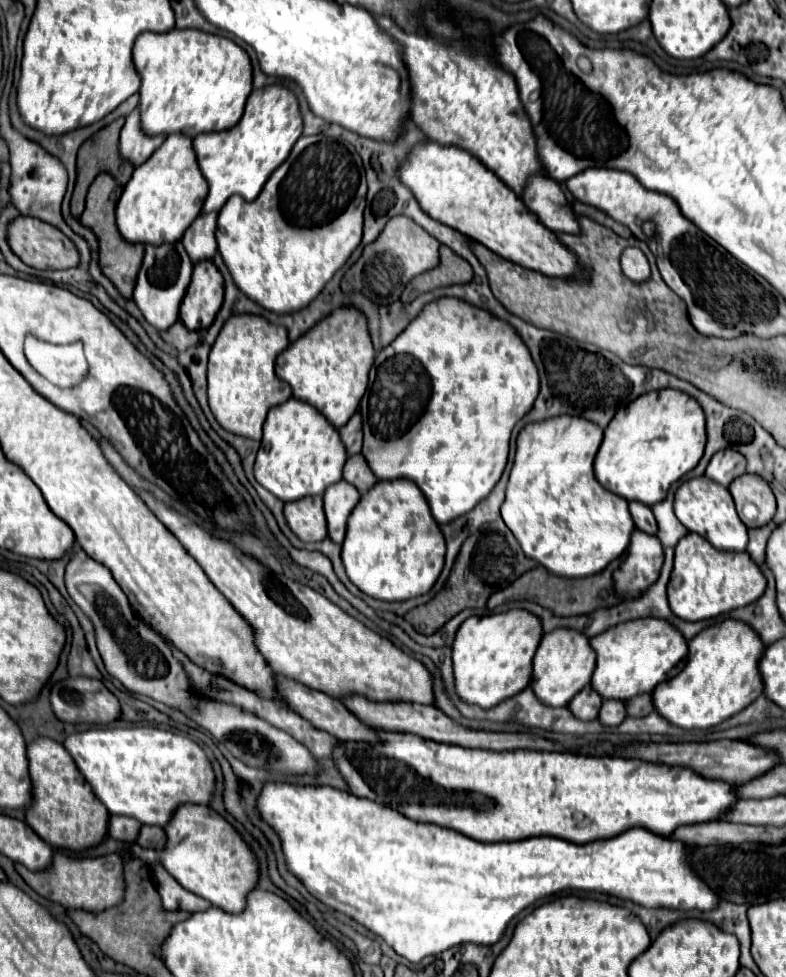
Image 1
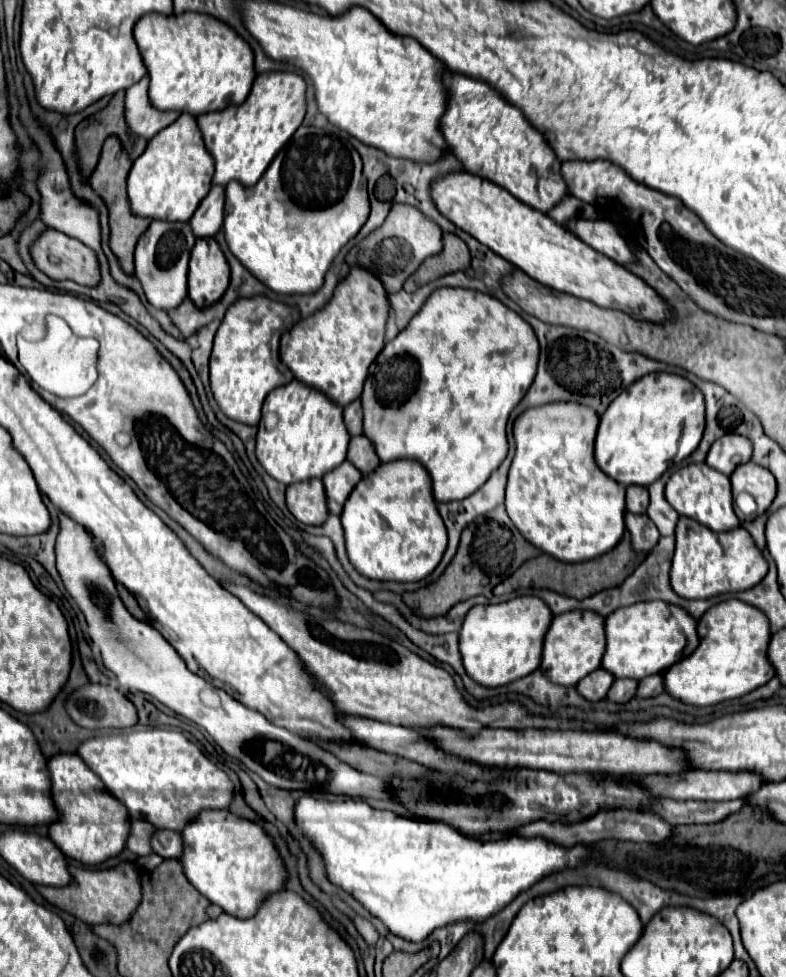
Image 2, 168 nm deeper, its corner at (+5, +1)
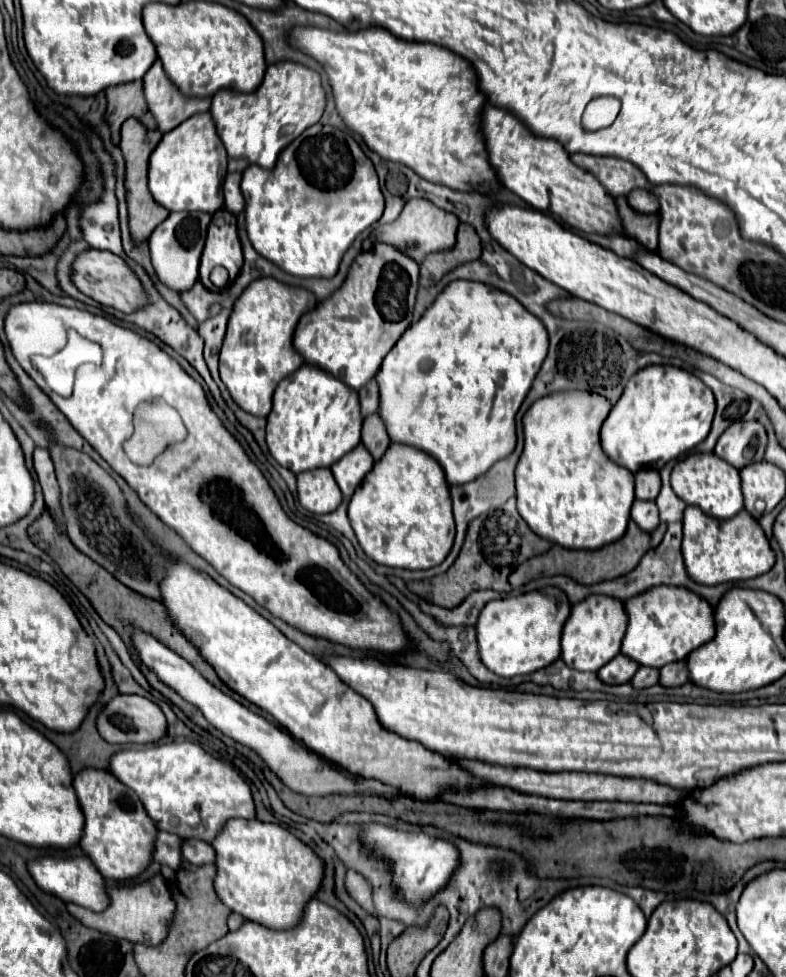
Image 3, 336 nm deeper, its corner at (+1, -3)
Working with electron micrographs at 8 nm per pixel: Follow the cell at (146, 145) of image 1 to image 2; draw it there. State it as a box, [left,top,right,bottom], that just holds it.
[125,76,179,140]

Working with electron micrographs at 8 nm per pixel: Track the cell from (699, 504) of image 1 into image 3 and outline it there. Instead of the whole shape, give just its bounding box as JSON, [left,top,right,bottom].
[671,452,743,520]

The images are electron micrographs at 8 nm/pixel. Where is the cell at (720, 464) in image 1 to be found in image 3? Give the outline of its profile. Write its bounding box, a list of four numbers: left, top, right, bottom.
[715,422,767,470]

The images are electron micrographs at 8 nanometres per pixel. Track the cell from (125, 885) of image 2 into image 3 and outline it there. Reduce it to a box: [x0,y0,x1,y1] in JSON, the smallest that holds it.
[67,874,175,944]

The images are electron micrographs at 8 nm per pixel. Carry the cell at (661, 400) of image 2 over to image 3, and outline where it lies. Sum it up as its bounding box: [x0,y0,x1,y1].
[601,366,713,474]

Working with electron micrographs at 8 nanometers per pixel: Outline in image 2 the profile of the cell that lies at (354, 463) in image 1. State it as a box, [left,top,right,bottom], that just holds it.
[347,434,381,474]

